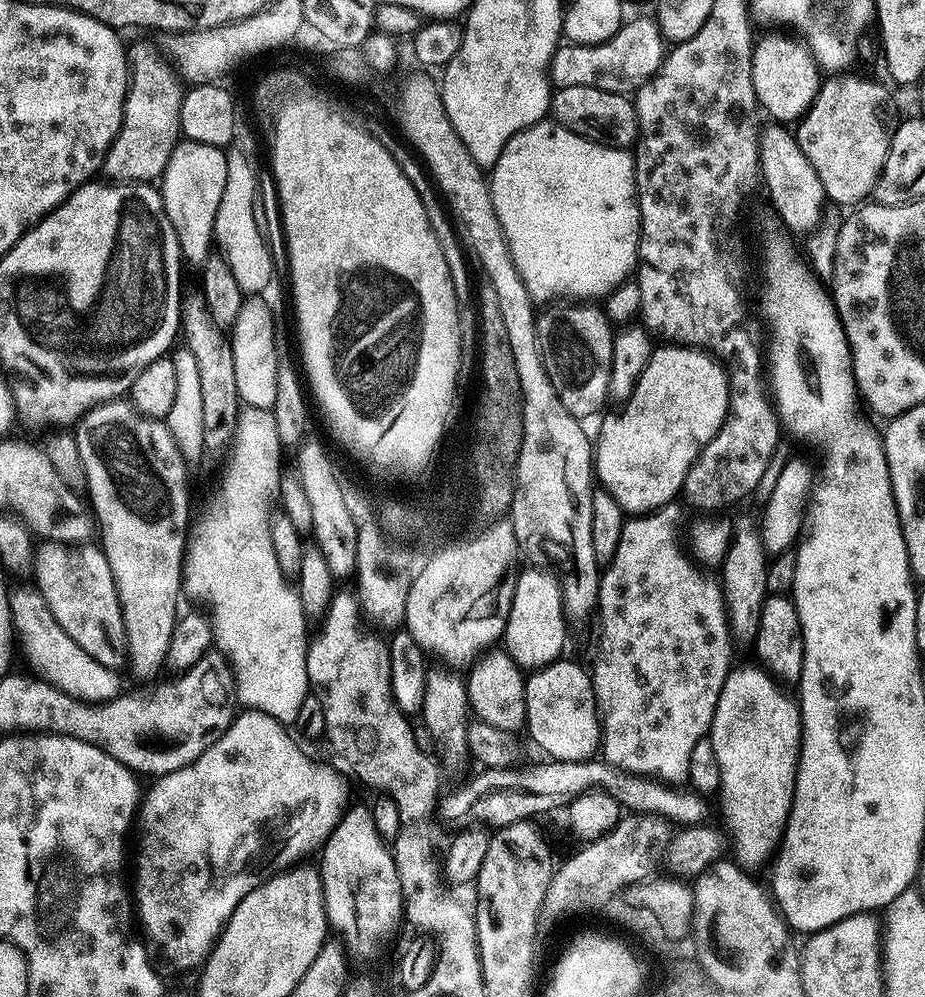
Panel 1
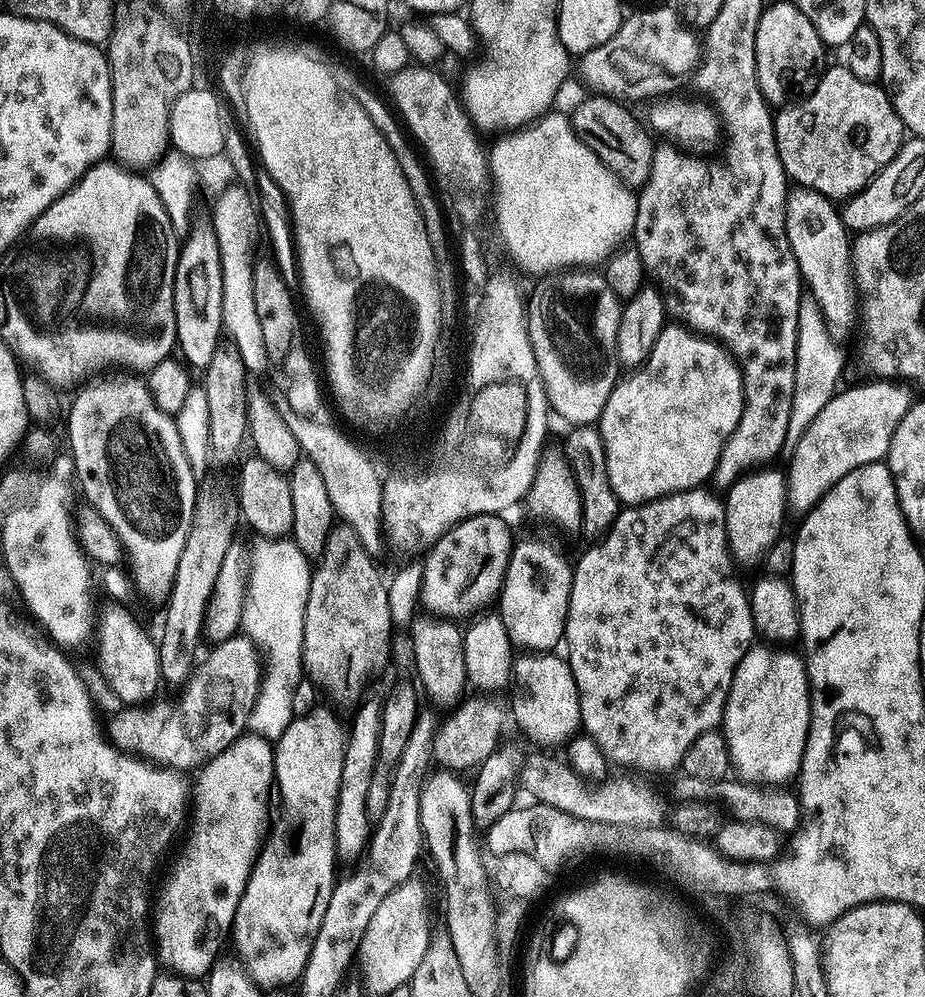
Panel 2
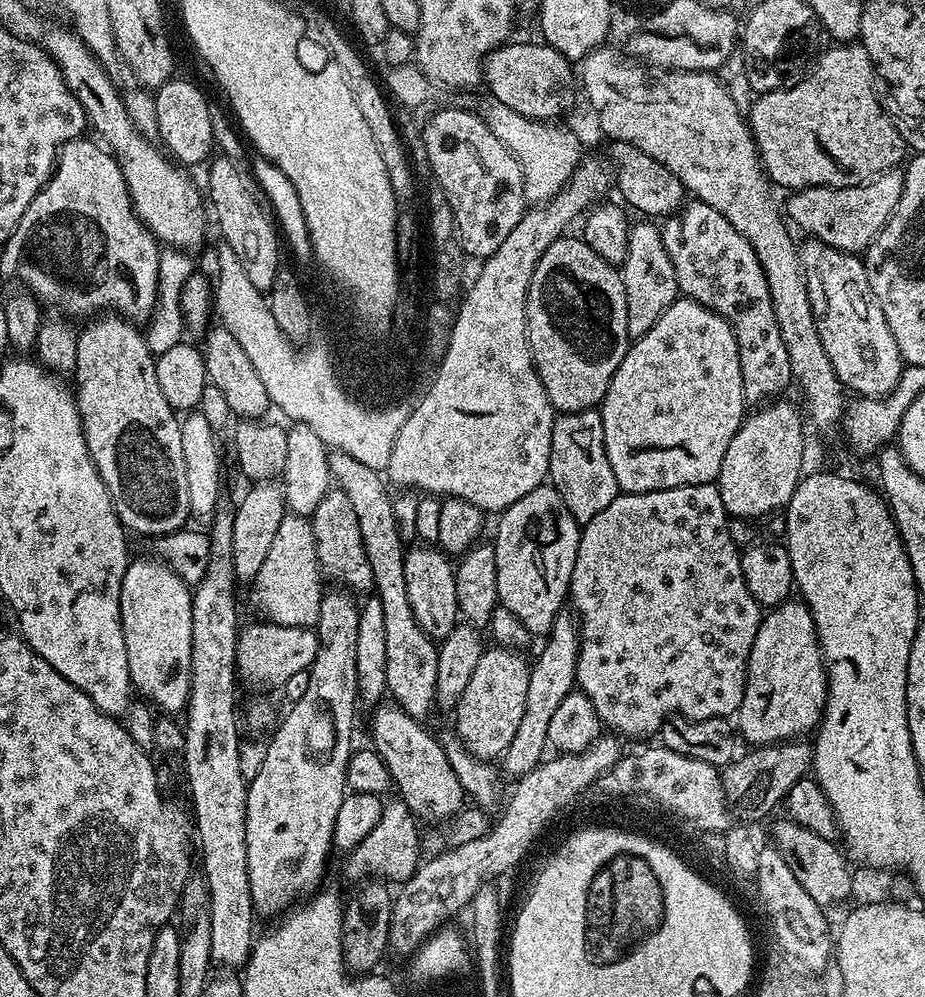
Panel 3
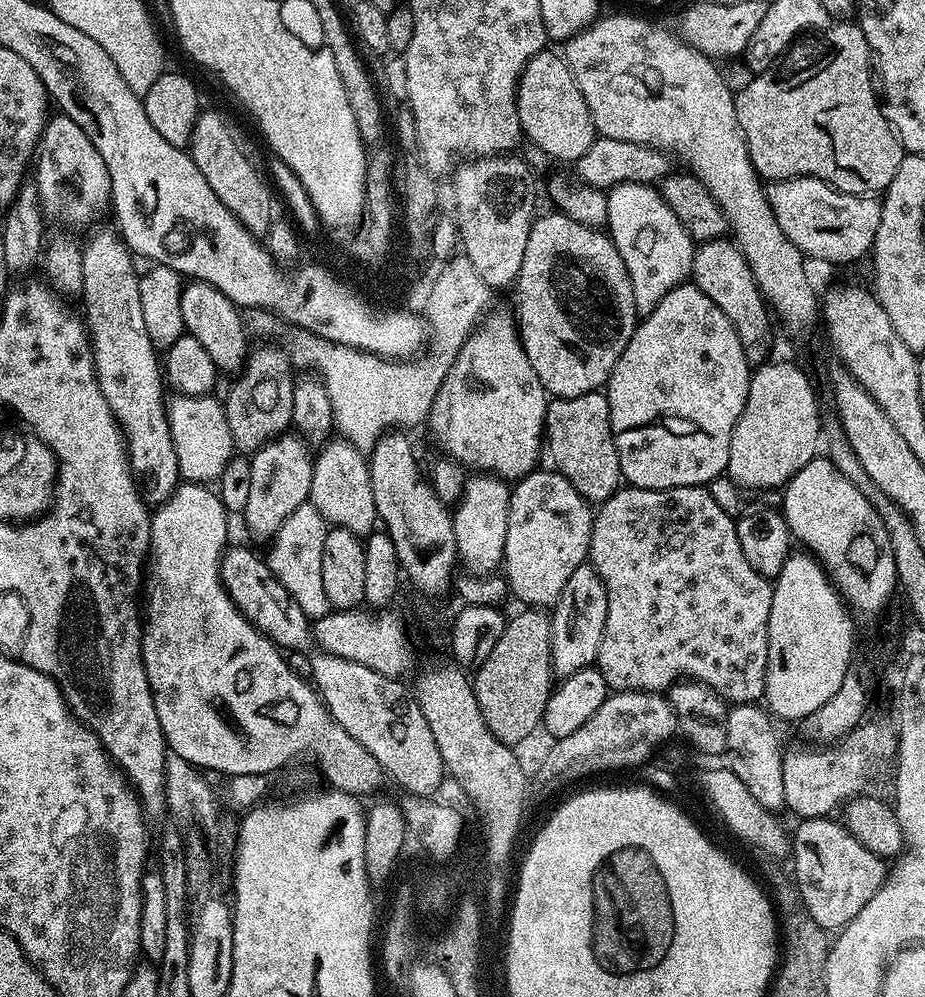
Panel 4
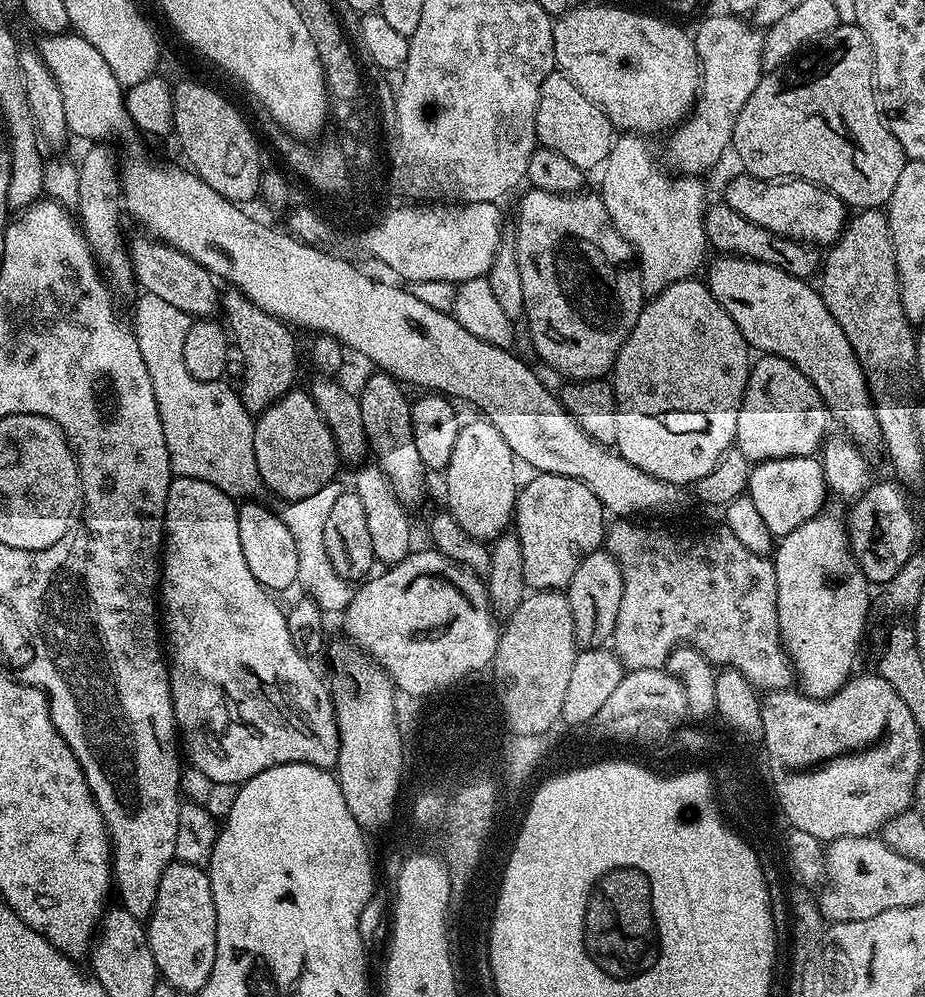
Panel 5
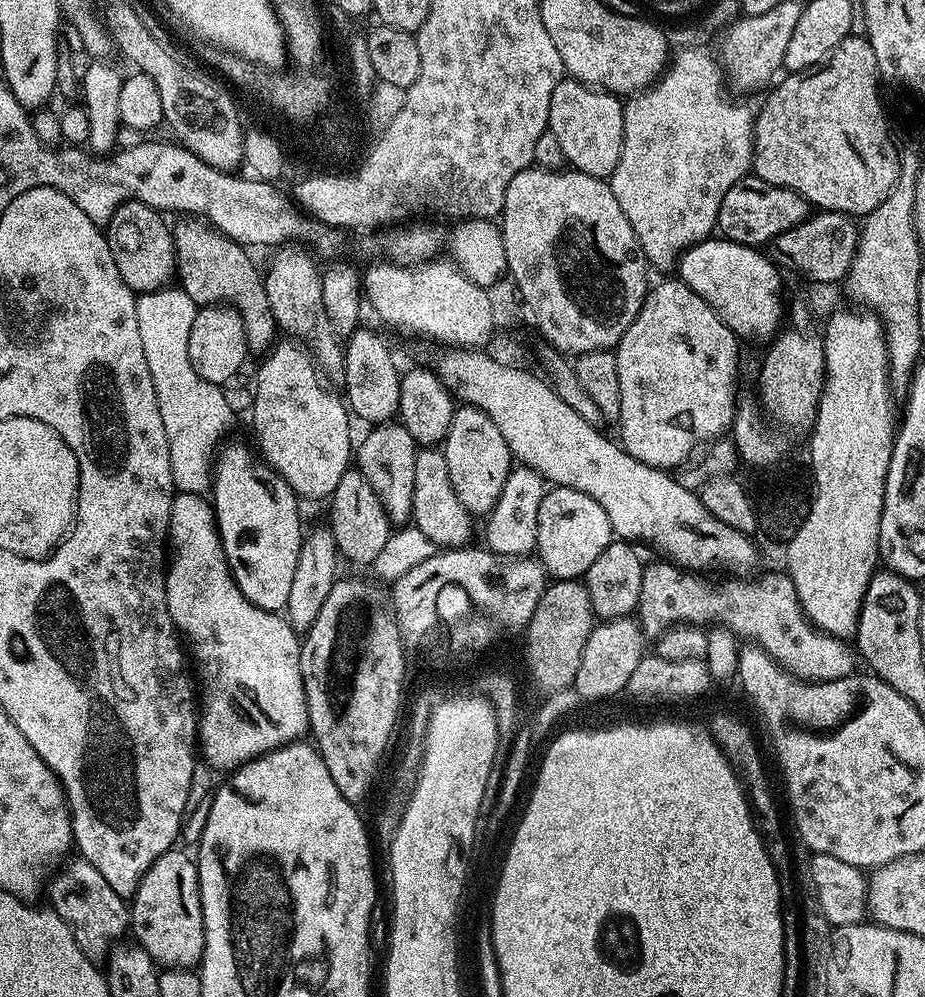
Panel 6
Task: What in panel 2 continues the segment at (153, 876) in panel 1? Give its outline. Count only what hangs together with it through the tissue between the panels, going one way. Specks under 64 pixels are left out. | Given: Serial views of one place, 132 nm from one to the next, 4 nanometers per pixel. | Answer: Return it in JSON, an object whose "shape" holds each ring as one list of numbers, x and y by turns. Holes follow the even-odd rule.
{"shape":[[241,738,241,739,235,740,235,742,233,742,232,745,226,751,219,752,218,755,215,756,214,759,211,759,208,763,205,763,203,765,203,768,204,768,204,773,201,774,200,781,198,781,197,784,194,784,194,791,191,793,191,796,190,796,190,808,191,808,190,828,192,824,192,833,189,834,188,841,185,842,184,849,181,850,180,857,177,858,176,865,174,865,172,868,172,877,169,878,168,885,166,885,165,888,161,890,160,897,157,895,154,900,154,948,155,948,155,951,158,953,159,963,161,965,166,964,168,967,170,967,167,969,170,969,173,973,175,973,175,975,182,976,185,978,207,977,208,971,212,969,213,964,216,962,218,955,220,954,218,952,220,950,220,946,224,942,224,935,226,938,229,935,229,932,231,931,232,920,233,918,235,918,236,911,238,910,238,902,240,901,240,899,242,898,242,894,246,890,246,882,248,881,248,879,250,878,250,874,252,873,252,865,255,864,258,859,258,853,260,850,260,845,262,843,262,828,260,832,260,823,262,823,264,820,264,799,267,798,268,792,270,796,270,789,273,787,273,784,274,784,274,752,271,747,265,746,263,743,253,742,251,739,248,739,248,738]]}

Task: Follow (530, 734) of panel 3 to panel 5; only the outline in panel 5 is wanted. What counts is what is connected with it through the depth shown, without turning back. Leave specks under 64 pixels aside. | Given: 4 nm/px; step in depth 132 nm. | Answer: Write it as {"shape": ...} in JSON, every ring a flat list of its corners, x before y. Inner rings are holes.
{"shape":[[607,550,591,552,574,570,566,595,570,614,574,618,574,634,577,645,584,648,598,648,607,645,618,622,618,606,622,606,624,575,620,563]]}

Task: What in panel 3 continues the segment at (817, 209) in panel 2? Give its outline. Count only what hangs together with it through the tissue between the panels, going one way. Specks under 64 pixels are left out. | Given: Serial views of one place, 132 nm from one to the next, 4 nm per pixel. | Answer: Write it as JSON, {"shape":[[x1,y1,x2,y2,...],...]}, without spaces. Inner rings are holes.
{"shape":[[815,238,805,241,799,245,800,265,810,294,810,310,814,310,814,322,818,326,818,338,822,338,826,358,830,358,830,366,834,366,834,374,838,374,845,389,849,393,856,392,852,394,857,397,888,395,894,390,906,365,900,356,898,342,894,342,894,334,890,334,890,326,886,326,886,314,882,314,882,306,878,306,878,298,874,298,874,290,870,290,870,278,866,278,863,259,834,246,826,246,826,242]]}

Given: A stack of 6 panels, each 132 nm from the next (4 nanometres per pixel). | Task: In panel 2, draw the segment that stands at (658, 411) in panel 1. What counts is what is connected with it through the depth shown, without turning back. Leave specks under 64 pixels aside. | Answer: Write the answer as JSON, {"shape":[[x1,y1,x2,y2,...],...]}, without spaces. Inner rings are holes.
{"shape":[[672,322,664,327,662,334,658,334,658,342,654,342,654,350,650,350,650,358,646,358,646,362,640,365,638,370,626,376,617,383,615,390,610,394,598,421,600,436,604,440,606,450,606,470,610,478,610,486,614,486,614,494,621,505,645,504,675,492,685,492,691,488,707,485,712,479,712,472,716,468,724,441,730,438,734,426,738,426,738,418,742,418,744,409,744,383,740,377,740,367,729,356,728,349,711,338,705,338,690,328]]}

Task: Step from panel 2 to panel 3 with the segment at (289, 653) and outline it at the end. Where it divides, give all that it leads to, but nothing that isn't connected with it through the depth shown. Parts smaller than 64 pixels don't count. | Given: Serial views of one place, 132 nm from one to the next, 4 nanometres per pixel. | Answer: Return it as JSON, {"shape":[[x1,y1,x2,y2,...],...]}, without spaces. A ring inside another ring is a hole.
{"shape":[[284,515,278,534,274,534,274,546,270,546,270,554,266,554,266,562,262,562,262,570,254,581,254,587,260,591,260,604,268,615,265,617,273,624,315,629,320,617,320,580,322,573,316,557,311,519]]}

